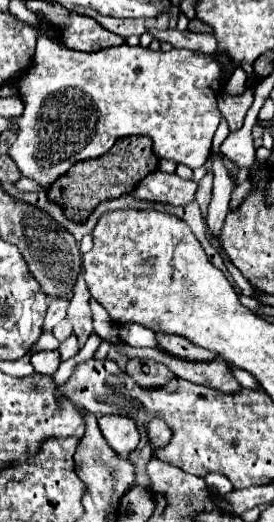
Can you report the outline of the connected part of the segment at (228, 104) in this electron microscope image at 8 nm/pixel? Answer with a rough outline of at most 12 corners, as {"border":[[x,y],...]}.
{"border":[[258,82],[242,95],[220,93],[218,109],[230,131],[242,127]]}

